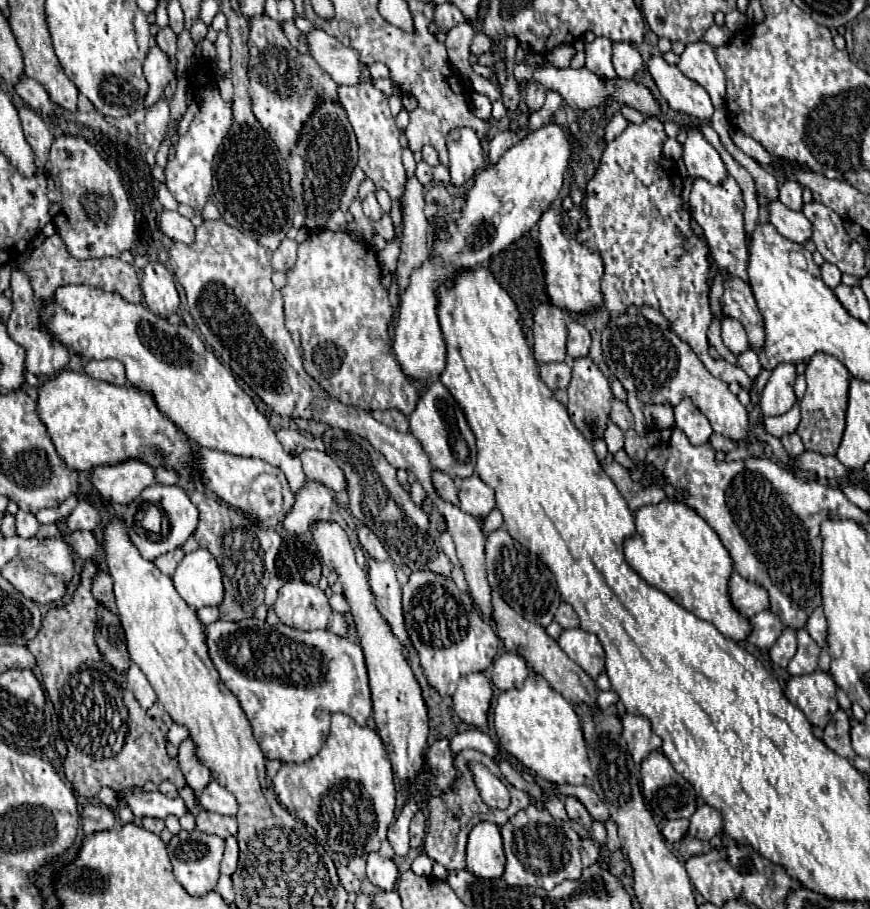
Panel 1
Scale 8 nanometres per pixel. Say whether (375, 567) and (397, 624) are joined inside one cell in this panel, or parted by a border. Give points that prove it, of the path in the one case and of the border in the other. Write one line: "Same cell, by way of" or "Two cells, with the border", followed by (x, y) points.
Same cell, by way of (394, 584)

